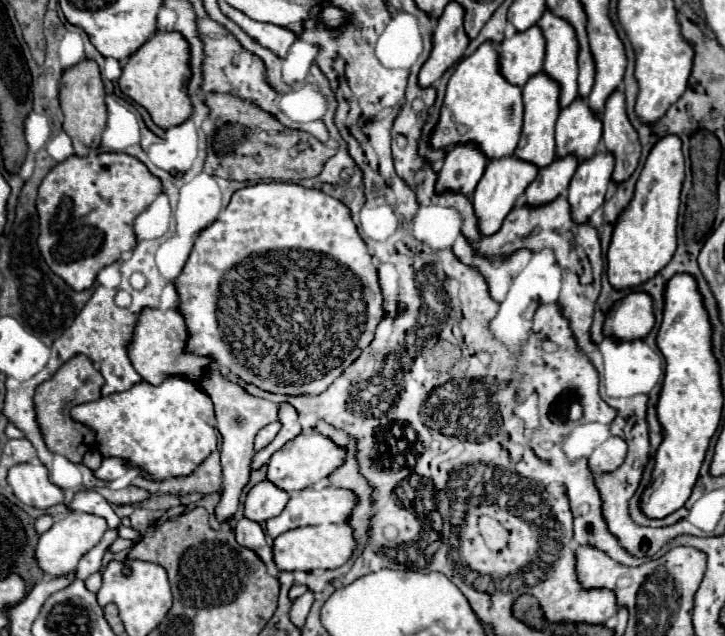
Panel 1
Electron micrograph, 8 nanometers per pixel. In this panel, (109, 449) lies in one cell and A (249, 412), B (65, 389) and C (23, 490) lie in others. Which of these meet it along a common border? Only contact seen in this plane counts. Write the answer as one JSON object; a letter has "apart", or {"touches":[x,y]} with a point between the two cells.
{"A":{"touches":[197,387]},"B":{"touches":[83,425]},"C":"apart"}

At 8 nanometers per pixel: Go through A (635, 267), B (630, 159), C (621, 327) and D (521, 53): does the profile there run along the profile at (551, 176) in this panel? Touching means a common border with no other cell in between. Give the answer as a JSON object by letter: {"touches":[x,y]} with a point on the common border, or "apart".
{"A":"apart","B":"apart","C":"apart","D":"apart"}

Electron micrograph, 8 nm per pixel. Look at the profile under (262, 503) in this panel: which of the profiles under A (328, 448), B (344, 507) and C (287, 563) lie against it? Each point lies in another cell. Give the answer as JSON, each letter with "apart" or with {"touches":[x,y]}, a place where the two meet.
{"A":{"touches":[277,486]},"B":{"touches":[281,510]},"C":"apart"}

